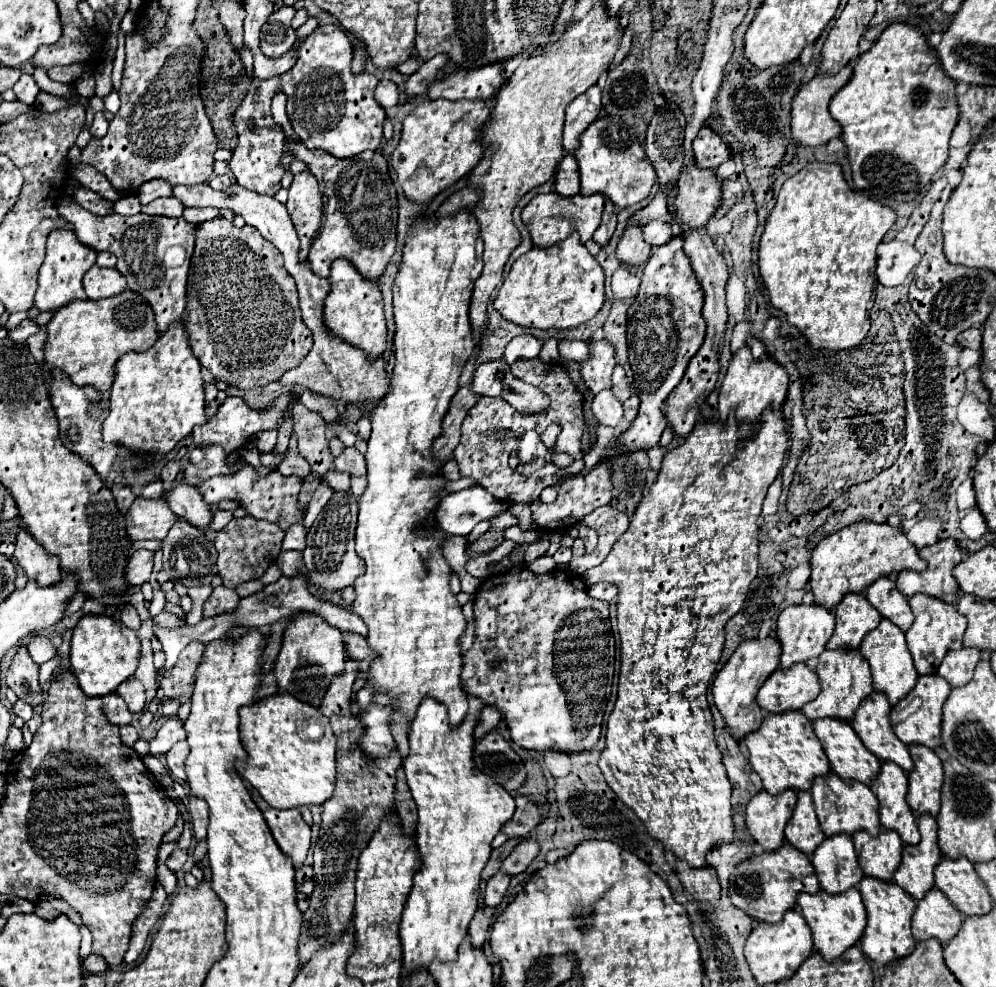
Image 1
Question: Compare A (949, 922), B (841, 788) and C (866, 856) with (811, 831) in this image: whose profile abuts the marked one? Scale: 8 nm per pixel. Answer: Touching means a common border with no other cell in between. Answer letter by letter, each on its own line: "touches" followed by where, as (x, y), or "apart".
A: apart
B: touches (820, 825)
C: apart

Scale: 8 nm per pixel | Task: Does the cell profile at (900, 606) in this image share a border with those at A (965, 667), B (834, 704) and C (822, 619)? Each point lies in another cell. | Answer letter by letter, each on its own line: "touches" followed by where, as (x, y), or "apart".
A: apart
B: apart
C: apart

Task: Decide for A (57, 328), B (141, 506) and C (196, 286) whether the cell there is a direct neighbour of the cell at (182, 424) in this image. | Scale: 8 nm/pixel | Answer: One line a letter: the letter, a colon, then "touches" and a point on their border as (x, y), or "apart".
A: touches (126, 353)
B: apart
C: touches (190, 345)

